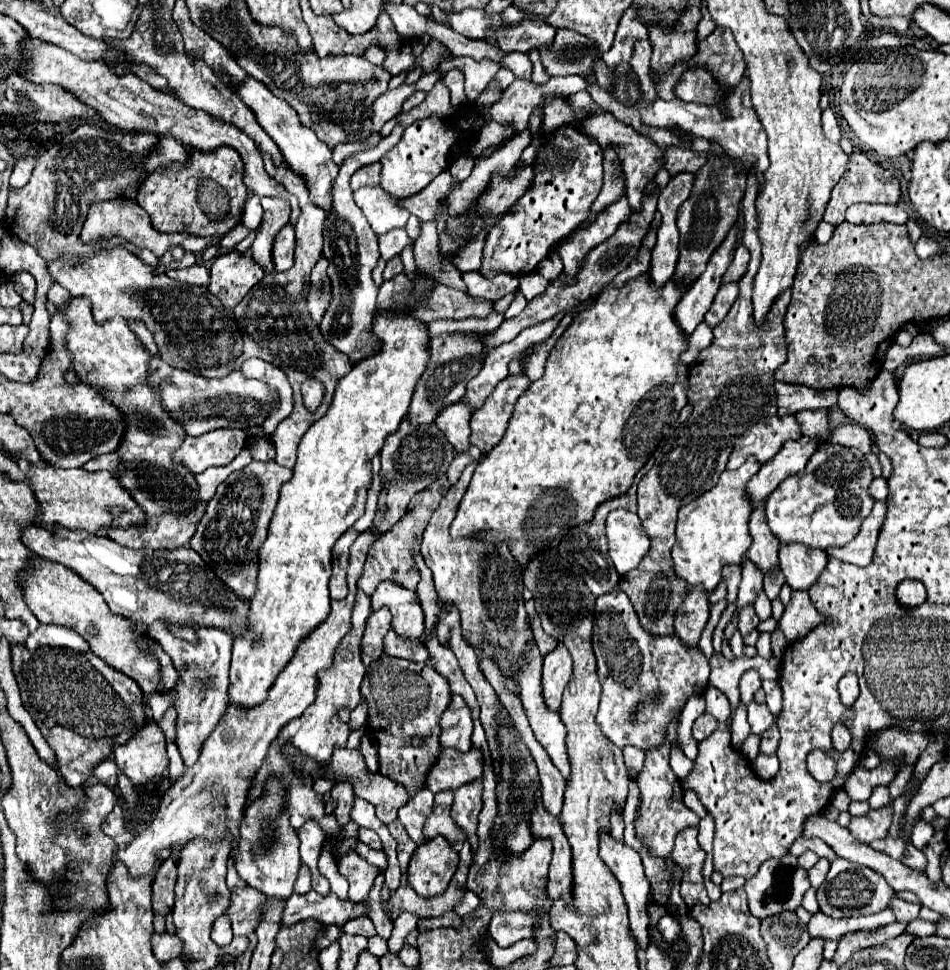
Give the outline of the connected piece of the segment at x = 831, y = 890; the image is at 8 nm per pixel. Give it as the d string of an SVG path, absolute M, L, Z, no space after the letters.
M835 858L831 862L827 880L817 888L817 902L819 910L831 918L847 918L847 916L861 916L861 914L877 914L887 908L889 898L895 894L885 878L871 868L859 866L855 862Z

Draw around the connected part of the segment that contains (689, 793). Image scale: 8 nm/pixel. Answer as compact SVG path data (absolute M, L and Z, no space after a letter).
M685 790L685 804L687 804L699 818L703 818L703 816L707 814L707 810L703 808L703 804L699 802L699 798L697 798L697 794L695 794L693 790Z

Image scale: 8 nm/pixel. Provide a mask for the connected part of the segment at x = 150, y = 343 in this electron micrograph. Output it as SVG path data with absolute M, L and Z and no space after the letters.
M129 322L131 330L135 330L135 334L139 334L139 340L151 350L151 354L157 354L157 344L153 340L153 334L143 326L143 322Z

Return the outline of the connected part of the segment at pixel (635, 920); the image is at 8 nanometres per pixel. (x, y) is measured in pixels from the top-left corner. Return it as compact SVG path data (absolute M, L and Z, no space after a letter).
M603 830L599 834L599 856L601 860L605 862L605 866L615 874L615 878L619 880L621 884L621 890L623 890L623 896L625 896L625 902L627 902L627 908L629 908L629 922L631 922L631 934L635 936L635 940L639 942L641 948L647 946L649 942L649 932L647 932L647 904L649 904L649 890L651 890L651 884L649 880L645 878L643 874L643 864L641 864L641 856L625 846L623 842L615 840L607 830Z

